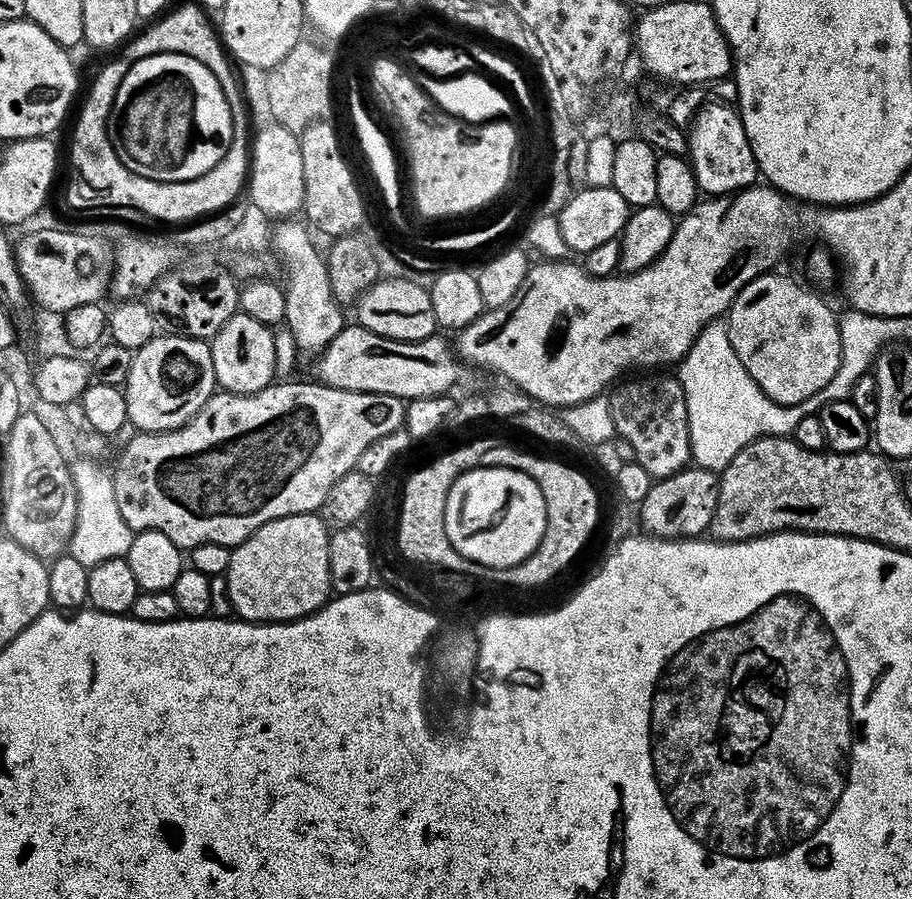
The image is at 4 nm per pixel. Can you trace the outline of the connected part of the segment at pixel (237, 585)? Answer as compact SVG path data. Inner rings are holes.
M319 515L291 516L262 526L246 542L231 549L226 581L228 600L236 611L233 613L249 624L293 624L320 611L333 595L329 537L330 529Z

